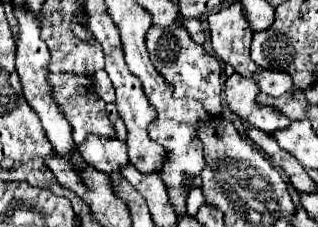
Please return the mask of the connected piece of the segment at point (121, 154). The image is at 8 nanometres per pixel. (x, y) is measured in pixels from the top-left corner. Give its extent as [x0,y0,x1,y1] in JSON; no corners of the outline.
[80,134,128,172]

